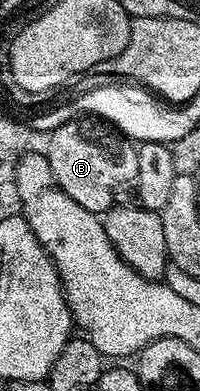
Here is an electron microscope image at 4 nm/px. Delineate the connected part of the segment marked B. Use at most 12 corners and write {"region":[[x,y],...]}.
{"region":[[78,128],[50,132],[52,177],[92,214],[115,206],[118,163]]}

